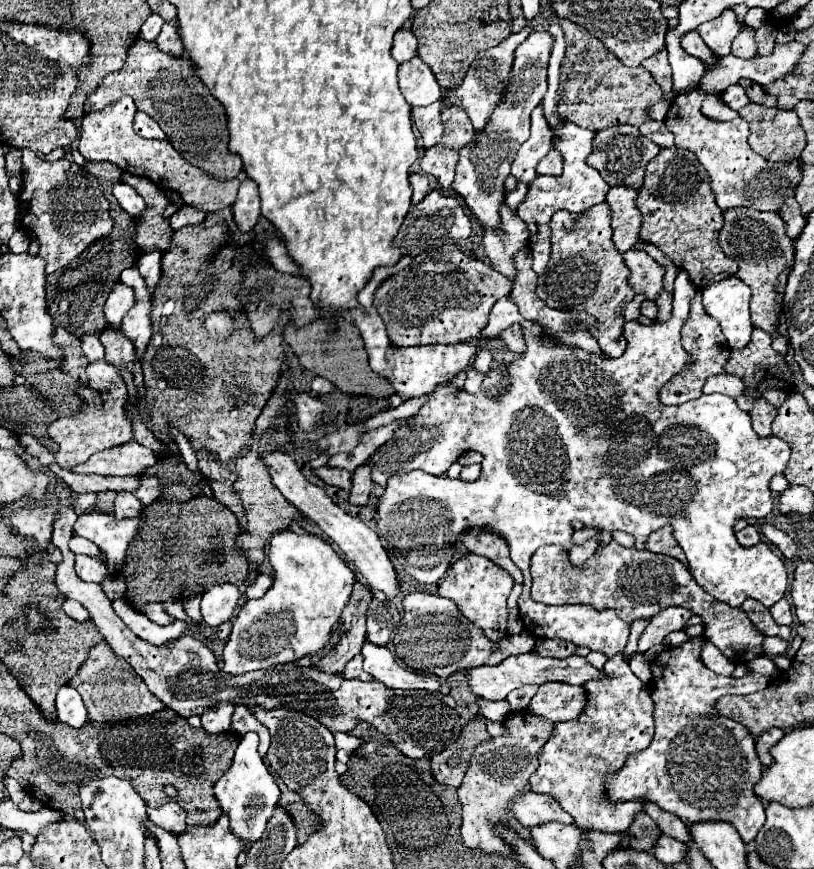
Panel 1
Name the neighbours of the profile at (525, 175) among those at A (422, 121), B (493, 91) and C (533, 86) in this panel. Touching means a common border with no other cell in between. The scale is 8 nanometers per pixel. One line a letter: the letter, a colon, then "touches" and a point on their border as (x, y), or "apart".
A: apart
B: apart
C: touches (526, 139)

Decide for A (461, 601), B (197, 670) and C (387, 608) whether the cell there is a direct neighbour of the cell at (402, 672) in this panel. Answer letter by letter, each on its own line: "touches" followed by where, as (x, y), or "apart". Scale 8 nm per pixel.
A: apart
B: touches (403, 689)
C: touches (375, 643)

